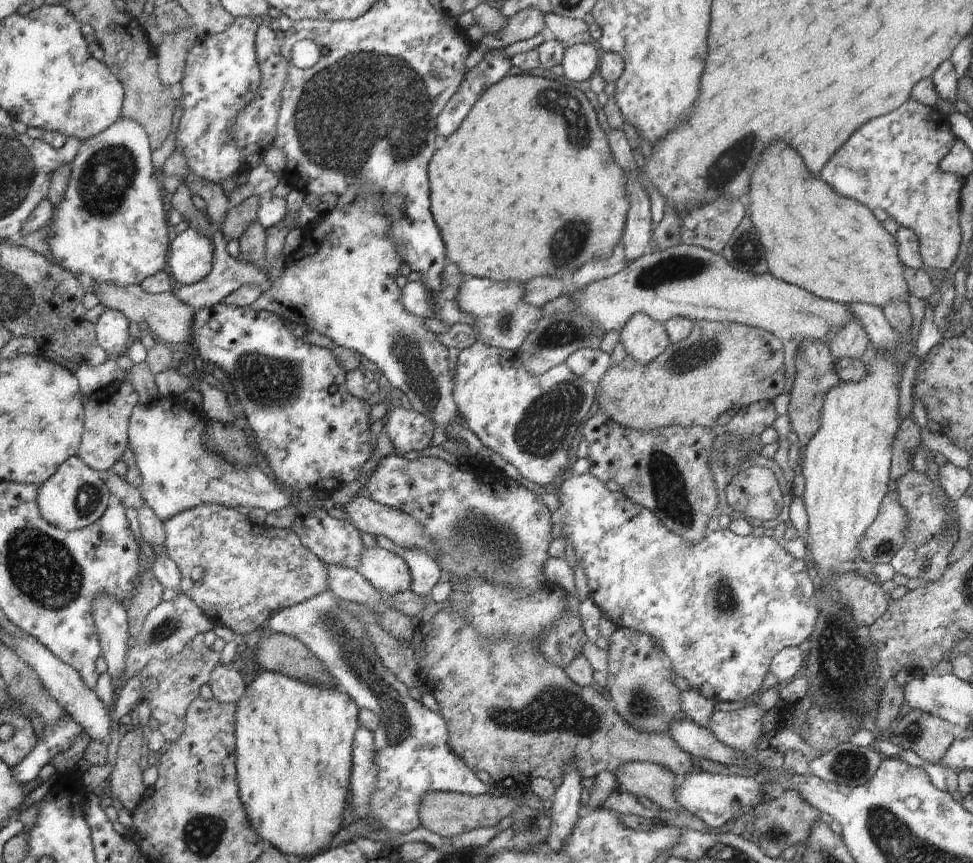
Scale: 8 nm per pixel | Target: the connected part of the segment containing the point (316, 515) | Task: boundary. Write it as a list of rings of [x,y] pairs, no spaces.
[[[325,507],[311,508],[308,514],[292,518],[290,528],[300,538],[300,542],[324,563],[358,570],[358,560],[364,552],[364,545],[359,530],[356,530],[346,519],[333,518],[326,512]]]

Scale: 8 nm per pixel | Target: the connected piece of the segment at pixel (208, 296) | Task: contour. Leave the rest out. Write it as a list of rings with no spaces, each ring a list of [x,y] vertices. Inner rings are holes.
[[[210,221],[210,230],[212,231],[212,242],[213,243],[213,263],[210,274],[206,276],[203,281],[194,283],[193,285],[175,285],[171,291],[180,302],[184,302],[186,306],[194,308],[195,311],[198,309],[214,306],[215,304],[222,303],[224,297],[232,294],[240,286],[244,284],[254,284],[258,286],[262,293],[266,292],[270,288],[270,281],[268,280],[267,273],[262,272],[256,264],[247,265],[239,263],[234,257],[230,256],[226,251],[227,240],[221,234],[219,226],[216,226],[214,222]]]

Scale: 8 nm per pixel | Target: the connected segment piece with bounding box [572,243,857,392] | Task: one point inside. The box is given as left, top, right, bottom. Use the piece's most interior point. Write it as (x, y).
(691, 281)

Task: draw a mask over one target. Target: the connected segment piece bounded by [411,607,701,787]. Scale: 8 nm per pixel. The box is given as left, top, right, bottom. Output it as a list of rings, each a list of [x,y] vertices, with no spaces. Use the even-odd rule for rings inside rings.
[[[446,607],[440,610],[426,624],[420,624],[415,628],[412,646],[416,655],[419,666],[419,680],[424,682],[427,690],[438,702],[440,706],[440,716],[445,720],[448,726],[448,744],[450,748],[464,760],[468,770],[476,773],[478,770],[488,772],[491,782],[501,787],[507,786],[509,783],[522,781],[522,779],[531,780],[533,777],[544,777],[547,779],[558,778],[561,776],[566,766],[574,766],[578,768],[582,778],[596,776],[602,770],[609,770],[611,773],[616,772],[622,764],[626,762],[649,762],[657,764],[673,772],[680,779],[686,778],[690,772],[700,772],[701,769],[694,765],[696,758],[691,756],[686,750],[678,746],[672,738],[667,734],[642,734],[636,728],[632,728],[630,724],[626,724],[614,708],[613,702],[606,700],[596,686],[581,687],[579,684],[572,682],[567,676],[563,668],[558,668],[556,664],[550,664],[539,650],[536,650],[532,644],[514,644],[514,642],[500,642],[500,644],[490,644],[476,634],[476,630],[456,614],[456,610]]]

